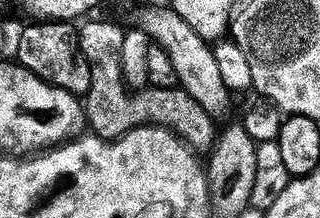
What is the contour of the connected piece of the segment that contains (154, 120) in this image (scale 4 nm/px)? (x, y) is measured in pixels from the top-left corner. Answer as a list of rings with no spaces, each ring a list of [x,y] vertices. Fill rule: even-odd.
[[[89,19],[87,22],[81,23],[78,28],[80,49],[90,66],[90,90],[83,101],[83,105],[84,118],[91,135],[101,136],[104,140],[121,140],[123,136],[130,134],[136,128],[146,128],[149,126],[169,128],[197,153],[211,153],[212,149],[216,147],[218,139],[217,121],[190,94],[184,92],[179,86],[174,88],[153,88],[149,86],[144,91],[132,91],[124,80],[123,74],[122,48],[123,38],[126,33],[125,29],[120,29],[118,25],[111,24],[108,20],[91,20]]]

